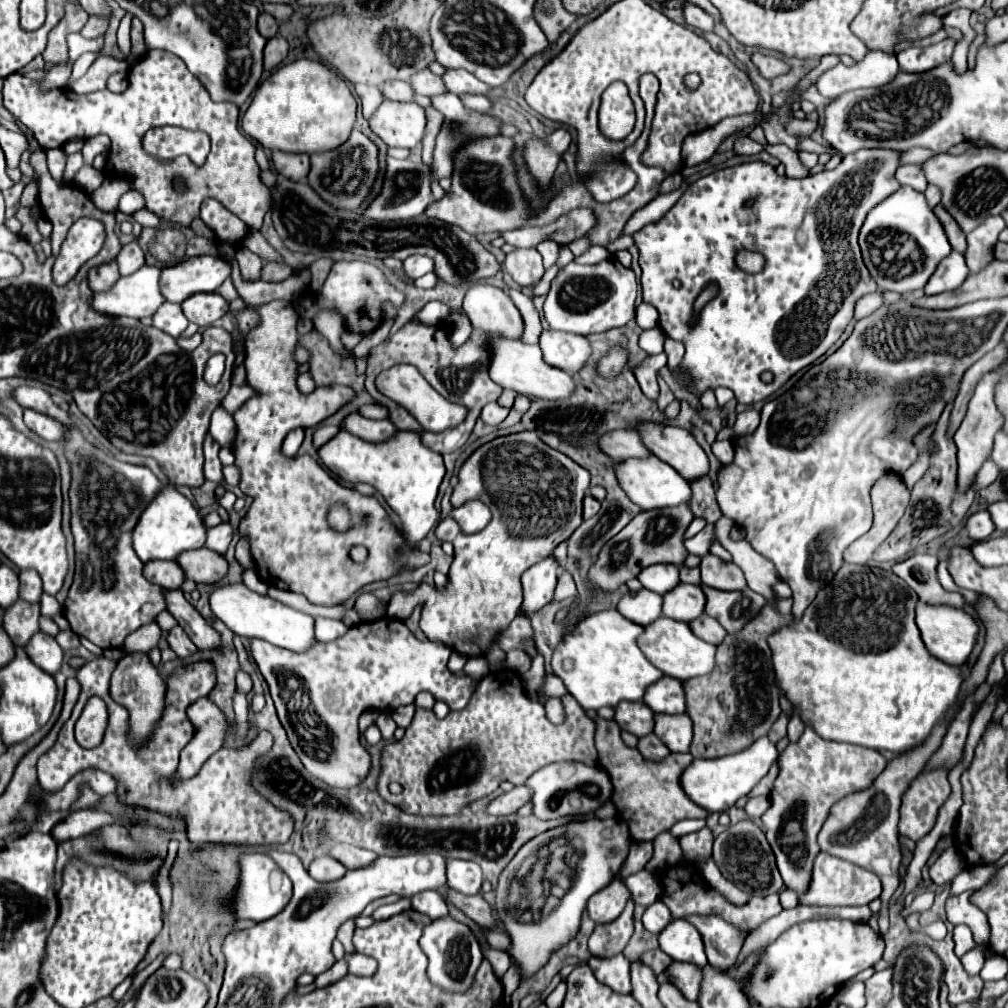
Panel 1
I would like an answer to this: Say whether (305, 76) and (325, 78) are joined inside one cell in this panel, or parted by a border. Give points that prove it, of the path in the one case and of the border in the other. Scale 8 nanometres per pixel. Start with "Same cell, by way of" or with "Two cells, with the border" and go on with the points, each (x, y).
Same cell, by way of (315, 71)

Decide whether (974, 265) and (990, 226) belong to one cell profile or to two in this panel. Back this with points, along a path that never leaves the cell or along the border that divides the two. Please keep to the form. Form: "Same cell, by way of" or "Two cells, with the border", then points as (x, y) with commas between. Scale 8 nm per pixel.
Same cell, by way of (986, 246)

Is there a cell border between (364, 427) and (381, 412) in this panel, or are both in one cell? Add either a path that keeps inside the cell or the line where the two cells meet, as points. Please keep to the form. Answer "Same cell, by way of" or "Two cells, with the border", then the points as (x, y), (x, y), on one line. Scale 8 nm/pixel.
Two cells, with the border (358, 412), (362, 416), (371, 419), (387, 419)

